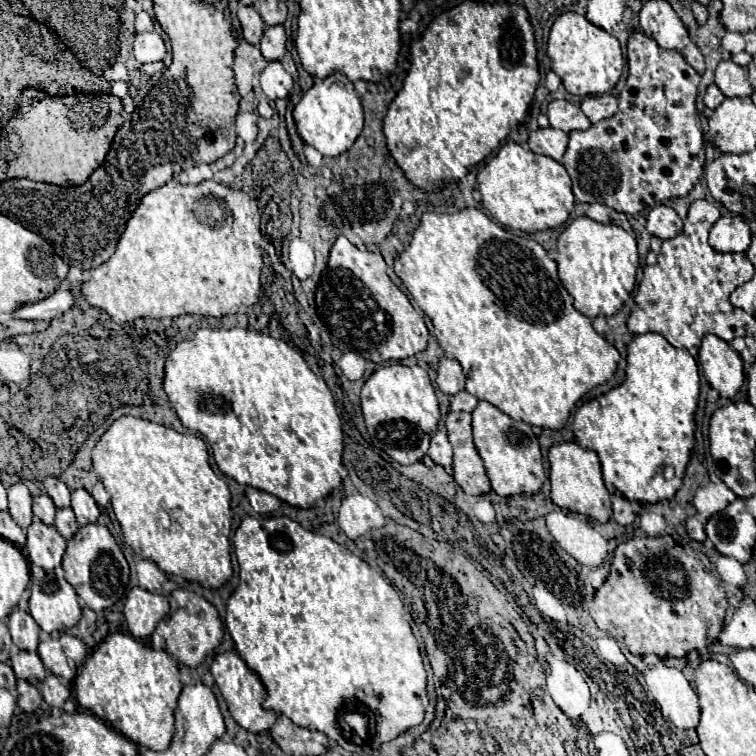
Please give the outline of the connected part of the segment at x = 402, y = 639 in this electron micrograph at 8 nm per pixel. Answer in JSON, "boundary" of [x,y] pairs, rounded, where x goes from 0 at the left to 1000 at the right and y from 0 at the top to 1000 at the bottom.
{"boundary":[[[325,684],[317,692],[317,697],[312,700],[310,729],[312,729],[312,739],[315,739],[315,747],[317,747],[317,758],[315,758],[317,771],[299,798],[299,829],[302,829],[302,835],[310,845],[310,856],[312,856],[315,866],[320,869],[320,874],[344,896],[347,906],[352,909],[352,925],[347,930],[352,938],[360,938],[365,943],[373,943],[373,946],[384,948],[394,962],[405,962],[405,964],[413,964],[413,967],[426,967],[426,970],[434,972],[434,978],[442,978],[450,985],[452,972],[450,972],[450,962],[444,959],[444,946],[452,938],[452,933],[458,930],[458,925],[471,925],[479,933],[484,933],[487,940],[495,943],[495,951],[497,951],[497,967],[495,967],[489,991],[500,991],[505,983],[511,983],[511,980],[526,975],[529,970],[534,970],[534,967],[558,956],[561,940],[566,935],[563,888],[561,888],[561,880],[558,880],[558,866],[556,866],[553,851],[545,840],[542,824],[537,819],[534,800],[532,800],[524,779],[505,761],[505,755],[492,753],[484,742],[479,742],[474,734],[463,731],[460,726],[450,724],[437,710],[405,702],[399,694],[394,694],[384,684]]]}

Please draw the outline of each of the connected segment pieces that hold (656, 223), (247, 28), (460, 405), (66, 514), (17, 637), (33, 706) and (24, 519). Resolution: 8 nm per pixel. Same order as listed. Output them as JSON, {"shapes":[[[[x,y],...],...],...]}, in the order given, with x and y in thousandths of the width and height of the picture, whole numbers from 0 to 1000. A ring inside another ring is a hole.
{"shapes":[[[[870,271],[857,282],[854,303],[873,316],[886,316],[902,306],[902,290],[892,276],[881,271]]],[[[317,7],[315,9],[315,25],[320,33],[320,46],[325,49],[325,54],[341,60],[349,44],[349,28],[344,22],[344,17],[333,9],[333,7]]],[[[608,517],[595,528],[595,541],[598,544],[627,544],[632,536],[632,528],[622,522],[619,517]]],[[[85,671],[85,673],[74,676],[74,692],[71,694],[79,702],[79,708],[87,710],[87,713],[93,713],[106,700],[106,694],[103,694],[103,689],[98,684],[98,676],[93,671]]],[[[21,803],[11,816],[11,832],[13,832],[16,848],[24,858],[48,861],[50,848],[53,848],[53,829],[42,819],[40,811]]],[[[26,898],[24,901],[24,935],[32,943],[42,943],[42,940],[48,940],[53,935],[53,930],[56,930],[53,914],[45,906],[40,906],[37,901]]],[[[19,639],[11,647],[11,665],[13,681],[26,697],[37,697],[42,692],[42,655],[32,639]]]]}

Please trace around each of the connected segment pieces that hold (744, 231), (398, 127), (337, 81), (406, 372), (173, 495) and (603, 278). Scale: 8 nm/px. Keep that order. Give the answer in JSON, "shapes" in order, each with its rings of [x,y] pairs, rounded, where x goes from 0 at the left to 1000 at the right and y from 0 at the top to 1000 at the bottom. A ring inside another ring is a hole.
{"shapes":[[[[958,284],[939,303],[939,324],[955,335],[979,335],[992,327],[992,300],[979,284]]],[[[614,1],[579,20],[561,46],[545,57],[542,67],[542,94],[532,120],[513,142],[505,168],[513,200],[537,237],[561,253],[579,255],[587,242],[606,242],[616,234],[627,218],[638,216],[661,194],[677,168],[696,157],[706,120],[714,110],[706,41],[690,7]]],[[[439,97],[431,104],[418,107],[415,115],[399,126],[397,136],[389,142],[389,160],[405,192],[413,192],[431,208],[447,208],[460,200],[460,194],[466,194],[476,179],[481,165],[481,147],[466,107],[452,97]]],[[[525,478],[500,483],[489,501],[481,507],[476,530],[487,575],[500,594],[513,599],[529,615],[558,610],[558,604],[566,599],[569,578],[577,573],[582,554],[577,520],[563,488],[553,483],[537,485]]],[[[172,549],[153,554],[122,594],[122,618],[148,657],[148,673],[161,697],[164,716],[185,737],[204,742],[214,755],[286,779],[307,761],[303,716],[307,676],[304,647],[280,623],[275,607],[275,591],[267,578],[254,573],[243,575],[225,565]]],[[[762,287],[738,313],[738,364],[743,377],[749,380],[749,385],[757,390],[759,396],[759,406],[786,422],[791,417],[807,419],[815,411],[823,409],[823,403],[831,398],[831,393],[839,385],[841,377],[841,358],[844,358],[844,335],[841,335],[841,316],[836,311],[831,311],[823,300],[817,298],[796,298],[783,292],[780,287]]]]}

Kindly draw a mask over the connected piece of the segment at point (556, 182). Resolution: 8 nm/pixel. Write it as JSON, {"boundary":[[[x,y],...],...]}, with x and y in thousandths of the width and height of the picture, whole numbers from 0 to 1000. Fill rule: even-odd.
{"boundary":[[[669,189],[656,208],[651,208],[632,229],[632,253],[638,258],[638,271],[648,284],[677,306],[712,308],[722,303],[735,303],[751,292],[759,276],[757,239],[749,224],[720,205],[709,205],[683,189]]]}

